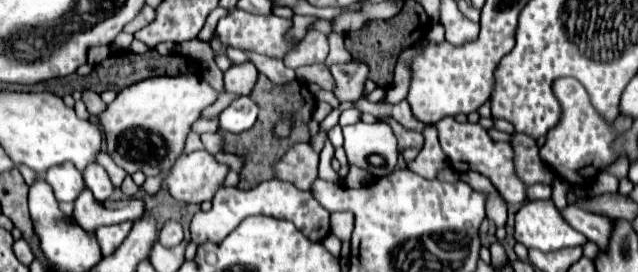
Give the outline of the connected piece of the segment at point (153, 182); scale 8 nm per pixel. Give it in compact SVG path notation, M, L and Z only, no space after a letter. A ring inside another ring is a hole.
M156 175L155 177L146 177L146 181L142 183L140 189L144 189L146 193L156 194L160 191L160 185L162 185L162 179L164 175Z

